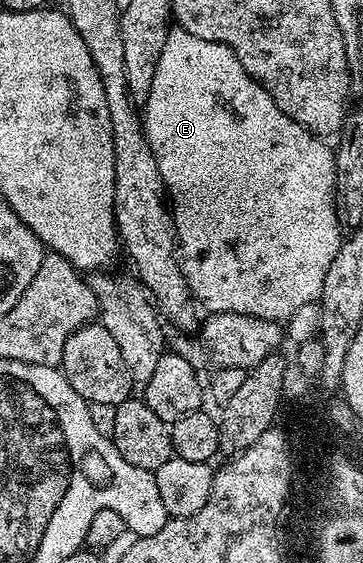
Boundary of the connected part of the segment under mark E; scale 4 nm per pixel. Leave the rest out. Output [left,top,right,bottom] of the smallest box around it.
[141,27,345,323]

